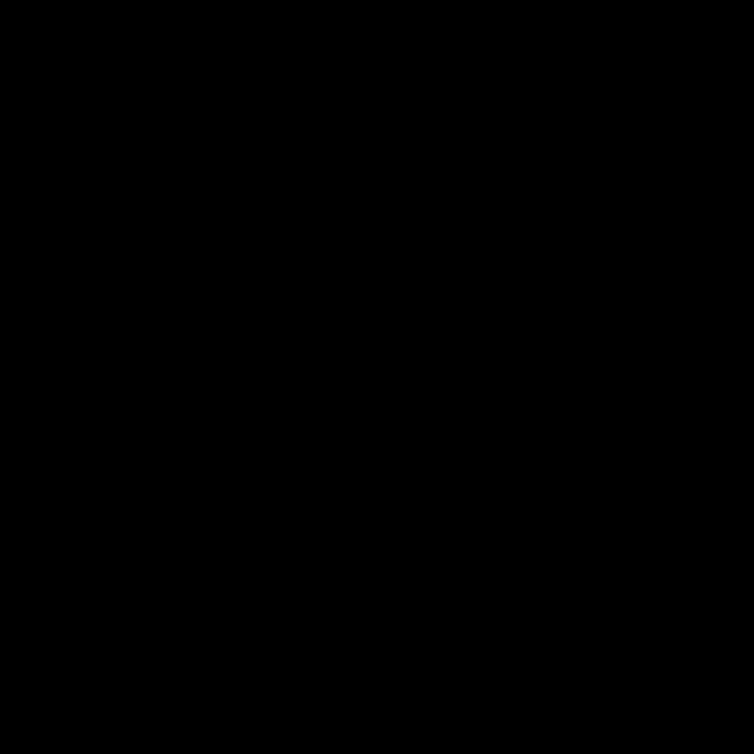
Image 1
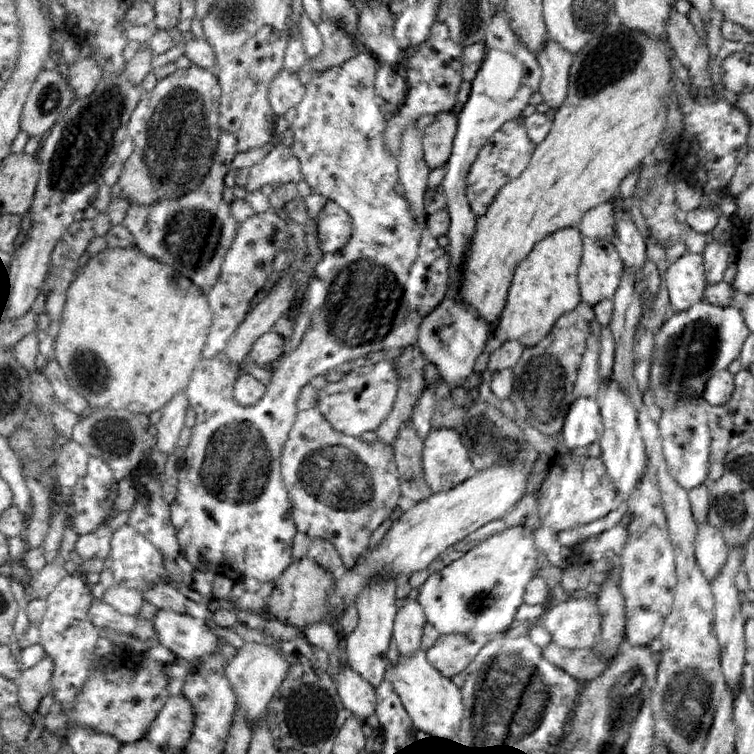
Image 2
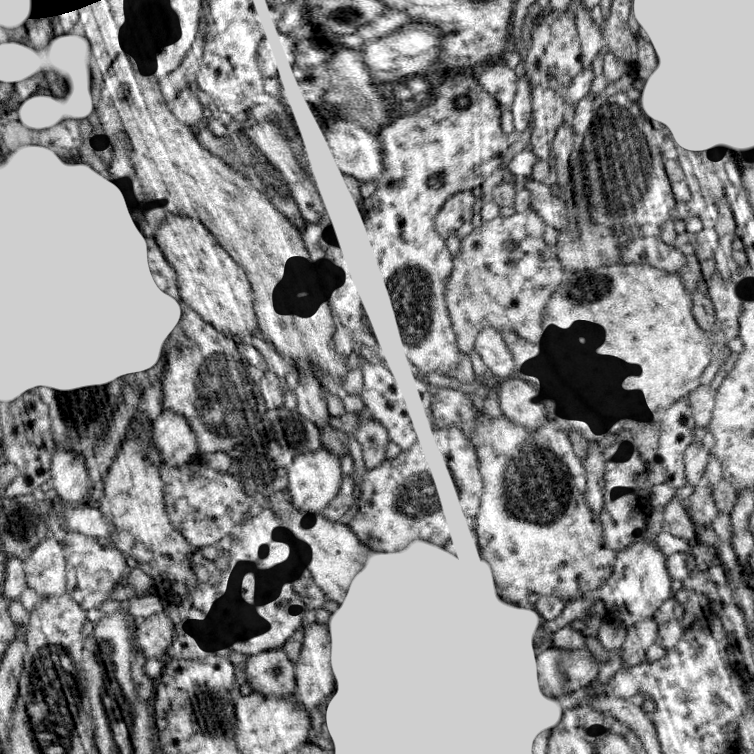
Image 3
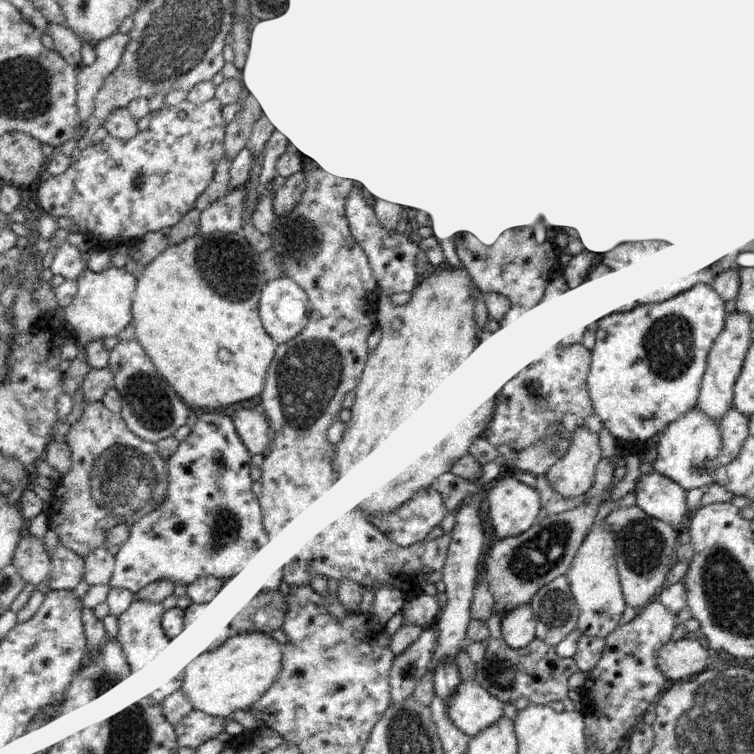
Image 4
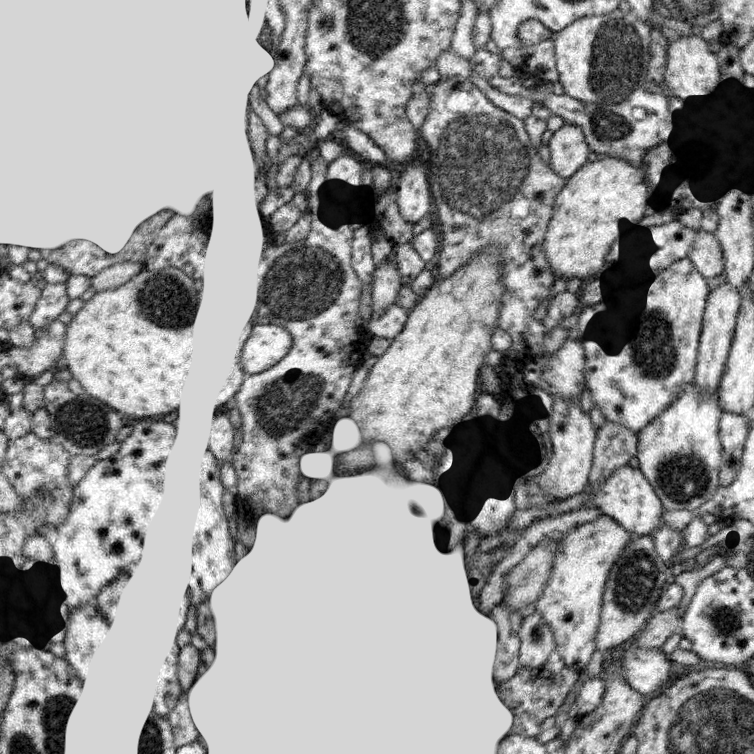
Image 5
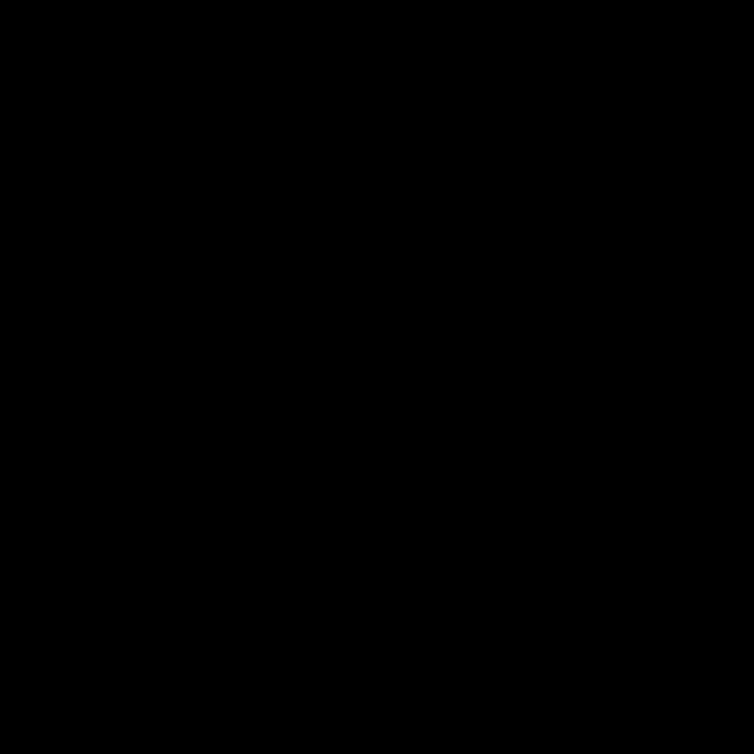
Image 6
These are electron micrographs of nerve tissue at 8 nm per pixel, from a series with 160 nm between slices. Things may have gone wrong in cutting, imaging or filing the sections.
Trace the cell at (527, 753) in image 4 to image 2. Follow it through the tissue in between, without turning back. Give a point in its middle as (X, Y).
(436, 704)

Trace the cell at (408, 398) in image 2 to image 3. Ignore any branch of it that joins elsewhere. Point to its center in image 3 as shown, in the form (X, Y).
(374, 439)

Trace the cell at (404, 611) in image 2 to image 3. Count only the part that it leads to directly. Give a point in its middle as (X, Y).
(314, 666)

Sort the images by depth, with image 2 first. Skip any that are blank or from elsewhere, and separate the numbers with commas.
2, 3, 5, 4

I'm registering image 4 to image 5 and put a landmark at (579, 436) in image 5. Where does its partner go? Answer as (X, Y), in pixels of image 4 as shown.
(593, 433)

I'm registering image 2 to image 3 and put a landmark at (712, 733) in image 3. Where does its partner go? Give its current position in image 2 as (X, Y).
(64, 713)

